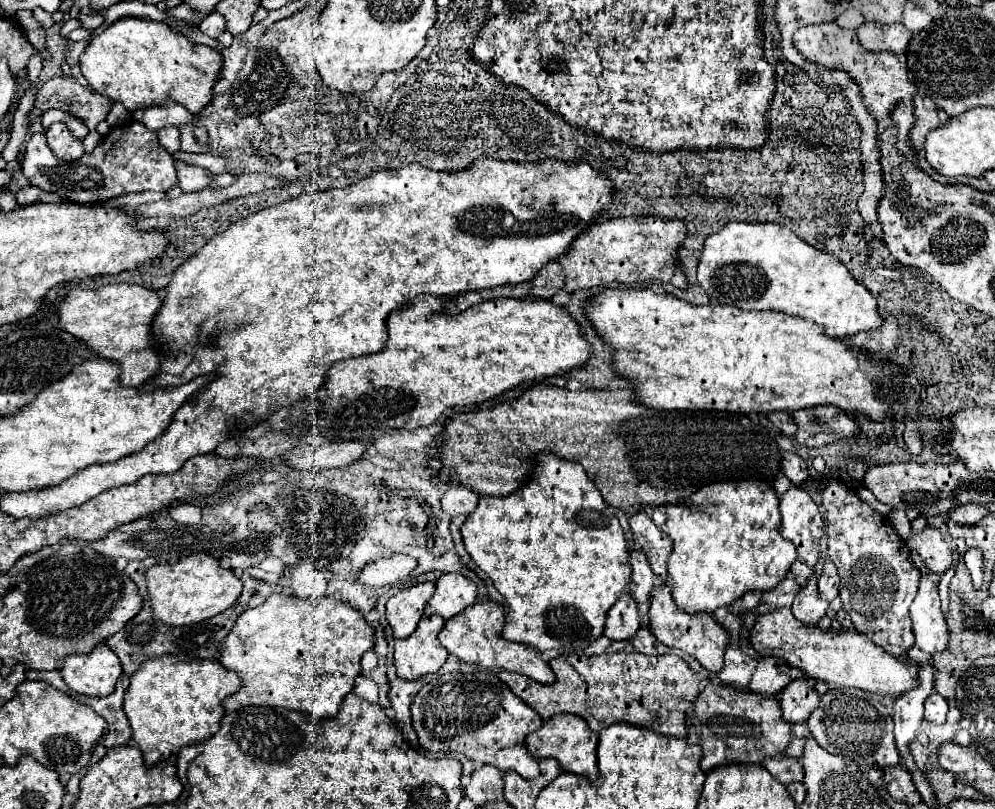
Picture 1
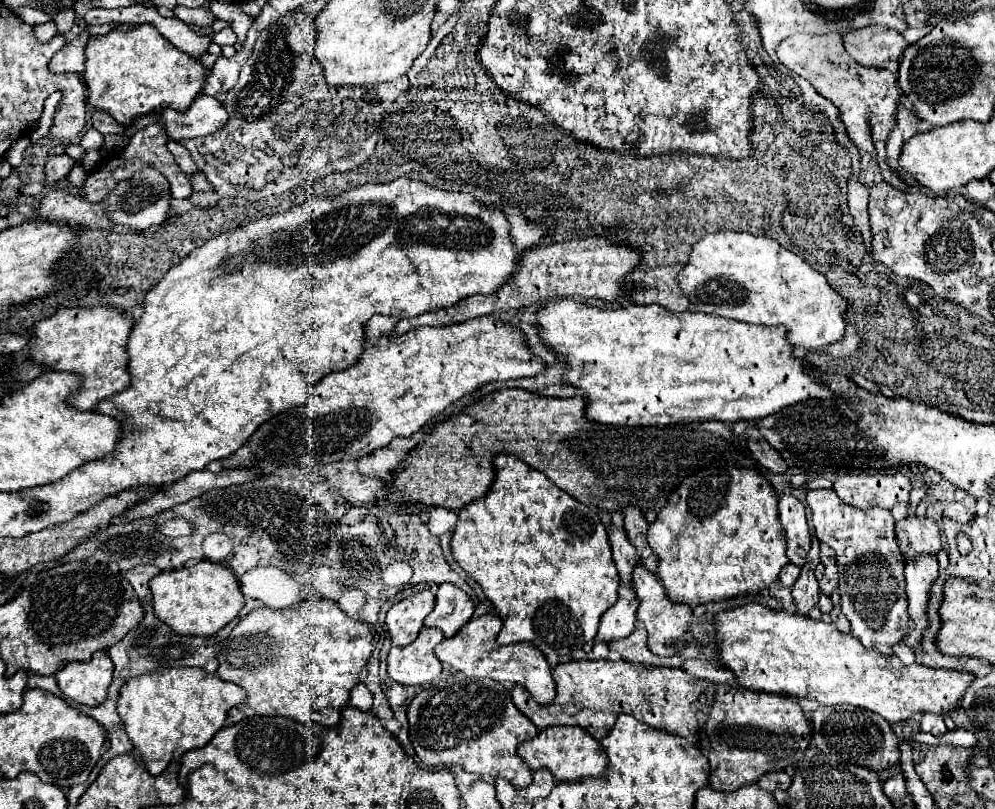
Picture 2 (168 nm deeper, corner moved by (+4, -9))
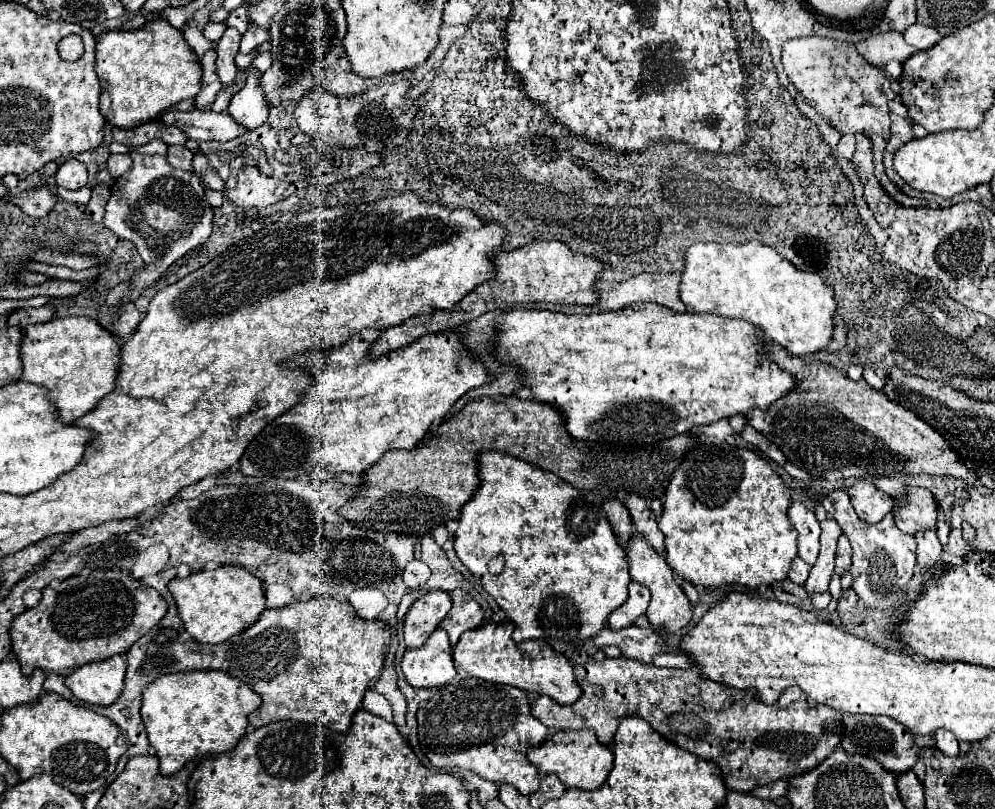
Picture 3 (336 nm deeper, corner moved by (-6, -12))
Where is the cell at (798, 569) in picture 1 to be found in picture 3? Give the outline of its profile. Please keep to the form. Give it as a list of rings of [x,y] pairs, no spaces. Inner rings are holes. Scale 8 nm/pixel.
[[[795,557],[795,559],[793,559],[793,565],[791,565],[791,571],[789,571],[789,579],[791,579],[793,583],[803,585],[805,579],[809,577],[809,569],[811,569],[811,565],[807,565],[803,559]]]

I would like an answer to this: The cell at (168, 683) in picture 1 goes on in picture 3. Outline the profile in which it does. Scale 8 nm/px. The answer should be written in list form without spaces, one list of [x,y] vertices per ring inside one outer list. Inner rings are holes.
[[[225,671],[167,673],[143,691],[141,717],[157,751],[161,775],[177,773],[187,761],[231,751],[245,735],[247,715],[259,709],[261,697]]]

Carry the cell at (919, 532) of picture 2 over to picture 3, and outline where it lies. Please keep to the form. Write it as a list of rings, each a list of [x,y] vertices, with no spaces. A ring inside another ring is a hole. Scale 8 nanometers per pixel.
[[[905,485],[905,497],[903,501],[895,503],[905,503],[901,509],[893,509],[895,525],[909,535],[915,535],[921,529],[935,529],[937,523],[937,507],[933,501],[933,495],[929,489],[917,487],[917,485]]]

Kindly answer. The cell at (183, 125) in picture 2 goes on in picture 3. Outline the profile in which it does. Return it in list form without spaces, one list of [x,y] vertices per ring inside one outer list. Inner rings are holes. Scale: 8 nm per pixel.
[[[249,73],[245,87],[233,95],[229,103],[229,115],[249,129],[255,129],[267,121],[269,101],[265,99],[265,93],[261,91],[261,85],[253,73]]]

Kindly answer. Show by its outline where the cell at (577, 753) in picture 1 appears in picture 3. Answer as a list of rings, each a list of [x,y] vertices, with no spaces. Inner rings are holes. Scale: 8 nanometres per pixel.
[[[589,729],[555,731],[539,747],[531,747],[527,751],[527,757],[541,775],[555,773],[565,787],[577,787],[587,791],[599,789],[613,769],[613,751],[609,749],[609,745],[601,745],[595,733]]]

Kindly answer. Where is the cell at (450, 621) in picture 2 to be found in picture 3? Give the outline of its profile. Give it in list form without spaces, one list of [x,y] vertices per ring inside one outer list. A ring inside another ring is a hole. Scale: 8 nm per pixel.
[[[455,589],[451,593],[451,599],[453,599],[453,607],[439,627],[447,631],[451,645],[455,645],[465,631],[483,625],[483,611],[479,603],[463,589]]]

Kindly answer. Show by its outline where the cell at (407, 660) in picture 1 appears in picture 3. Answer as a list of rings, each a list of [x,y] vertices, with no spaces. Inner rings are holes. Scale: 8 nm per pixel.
[[[437,629],[423,647],[405,651],[401,669],[413,687],[439,687],[455,677],[453,649],[443,629]]]

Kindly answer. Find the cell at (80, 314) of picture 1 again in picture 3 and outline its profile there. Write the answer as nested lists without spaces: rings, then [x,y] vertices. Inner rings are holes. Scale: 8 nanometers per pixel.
[[[65,317],[41,325],[29,325],[21,341],[23,373],[19,381],[45,387],[49,391],[49,401],[57,409],[61,423],[69,425],[81,415],[89,413],[109,391],[113,391],[119,369],[119,351],[121,351],[121,339],[109,335],[109,331],[105,331],[95,319],[89,317]]]

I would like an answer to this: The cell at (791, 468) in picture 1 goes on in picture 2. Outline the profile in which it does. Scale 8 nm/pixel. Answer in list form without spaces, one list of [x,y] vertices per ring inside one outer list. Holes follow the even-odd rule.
[[[749,440],[747,442],[753,458],[767,468],[773,474],[785,474],[787,472],[787,462],[779,456],[779,452],[775,452],[775,448],[771,448],[771,444],[767,444],[765,440]]]

